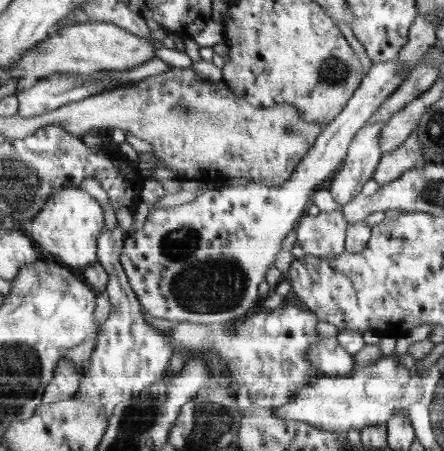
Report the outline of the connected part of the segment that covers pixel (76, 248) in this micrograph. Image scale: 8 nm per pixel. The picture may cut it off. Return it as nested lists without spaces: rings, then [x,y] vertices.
[[[63,187],[55,191],[45,203],[43,211],[35,215],[31,223],[33,223],[31,237],[57,263],[75,269],[79,267],[85,269],[91,263],[97,263],[97,243],[99,243],[99,235],[105,229],[105,213],[99,201],[87,191],[73,187]]]

